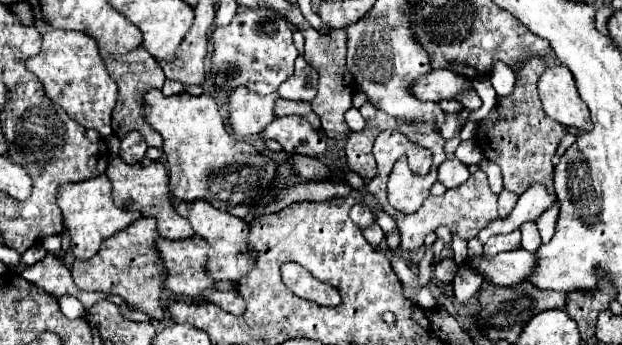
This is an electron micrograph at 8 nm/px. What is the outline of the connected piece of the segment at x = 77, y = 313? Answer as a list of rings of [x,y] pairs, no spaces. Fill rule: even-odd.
[[[63,296],[58,298],[58,304],[61,312],[71,320],[85,315],[85,308],[81,302],[73,296]]]

